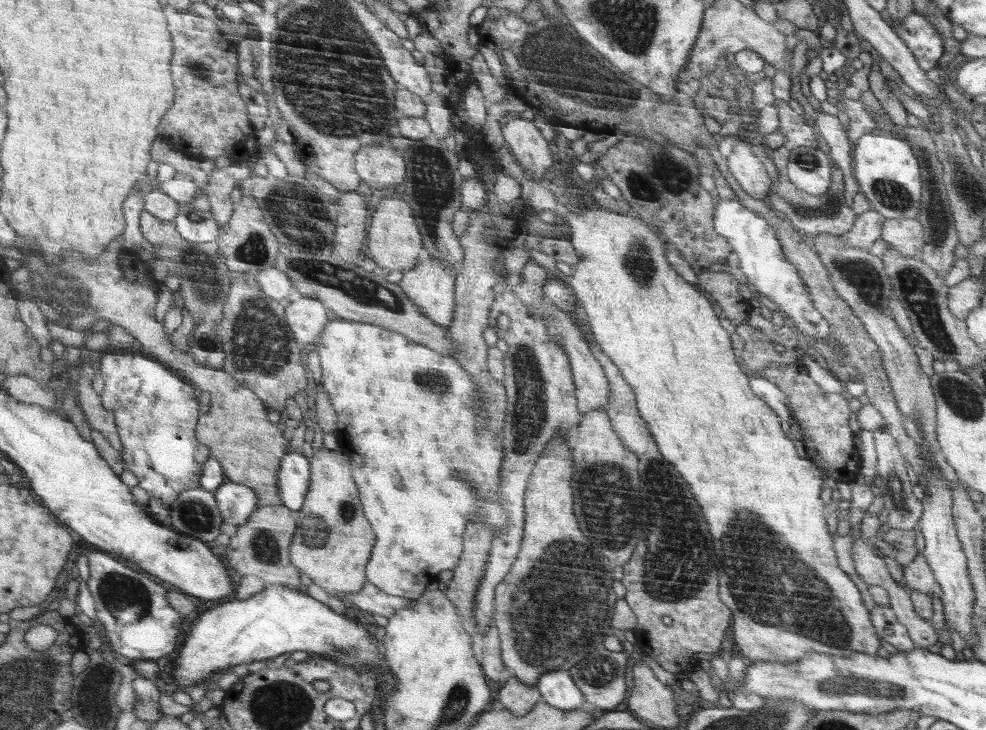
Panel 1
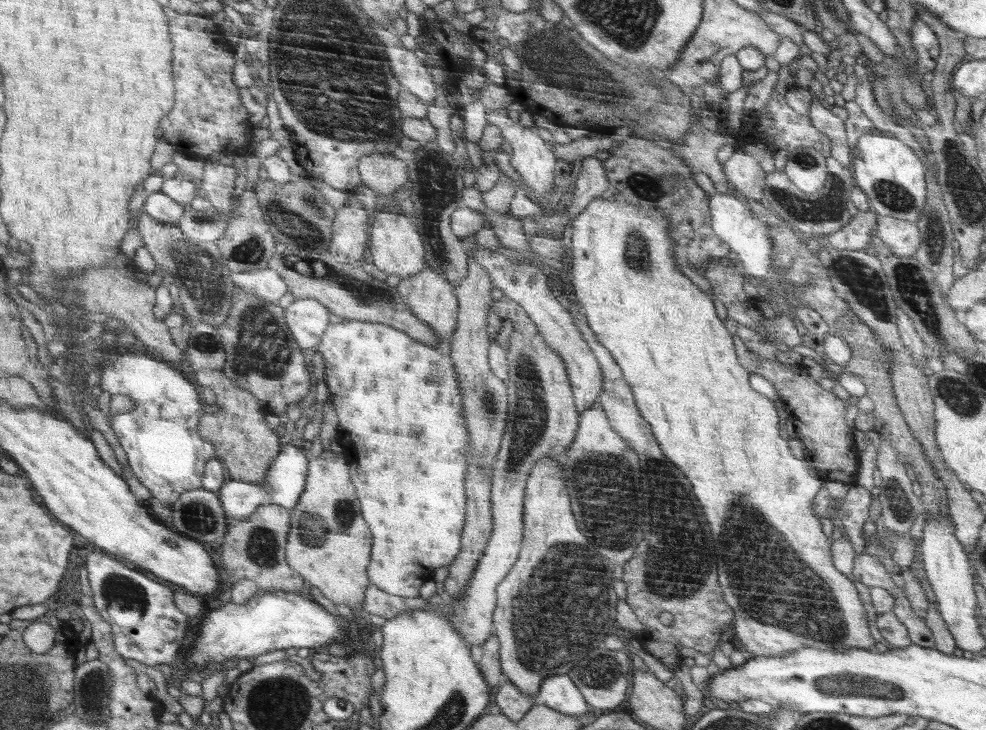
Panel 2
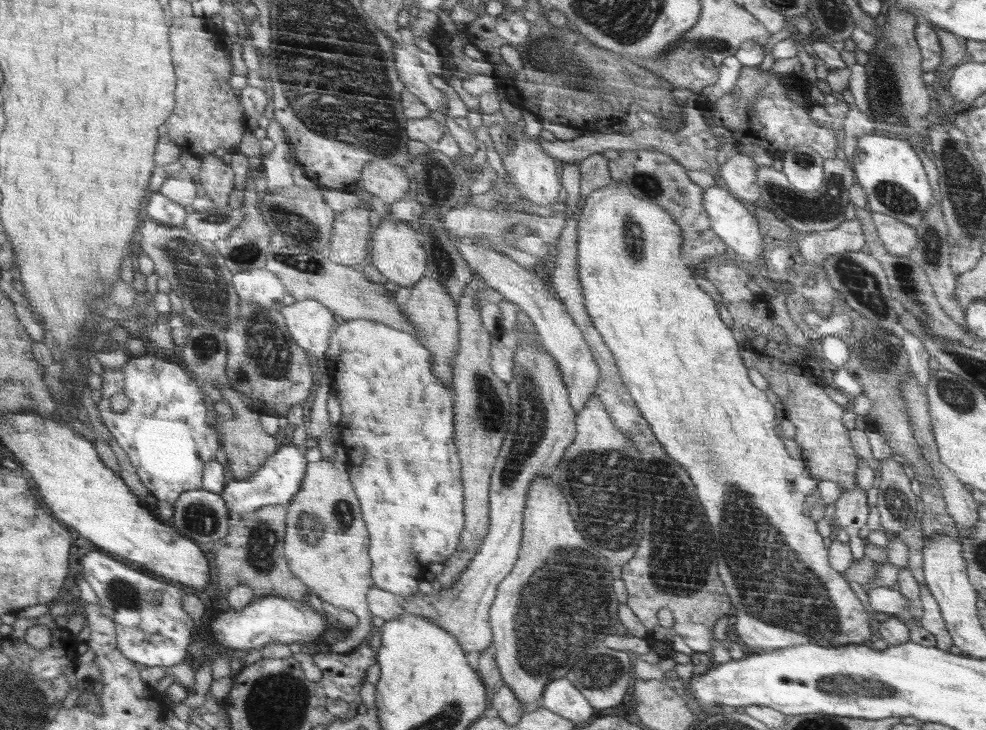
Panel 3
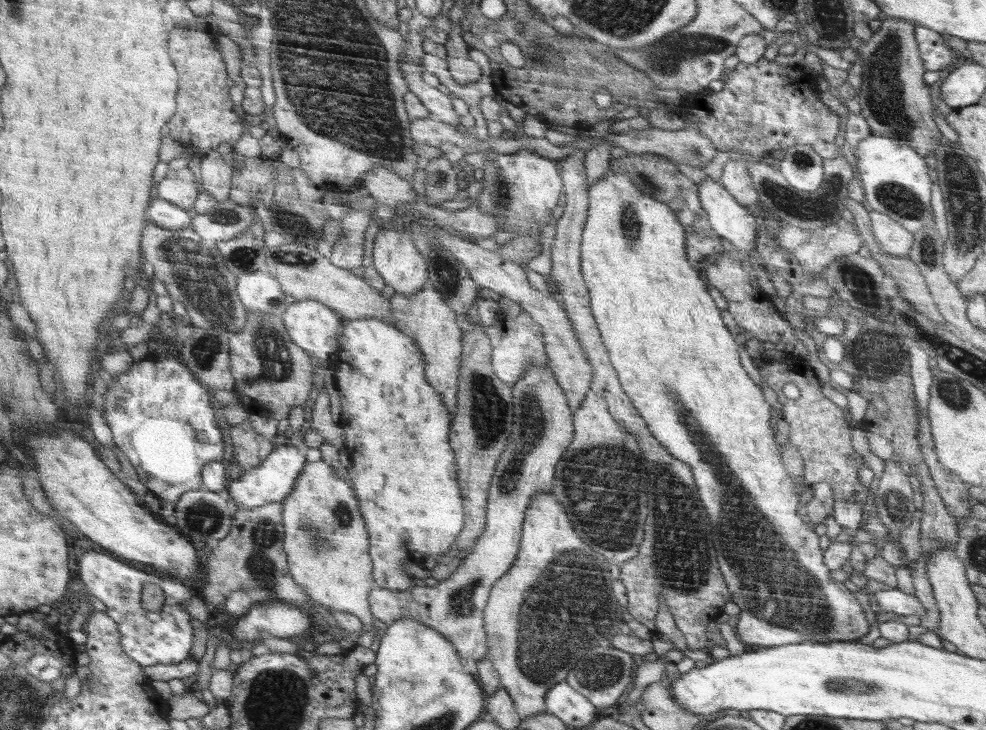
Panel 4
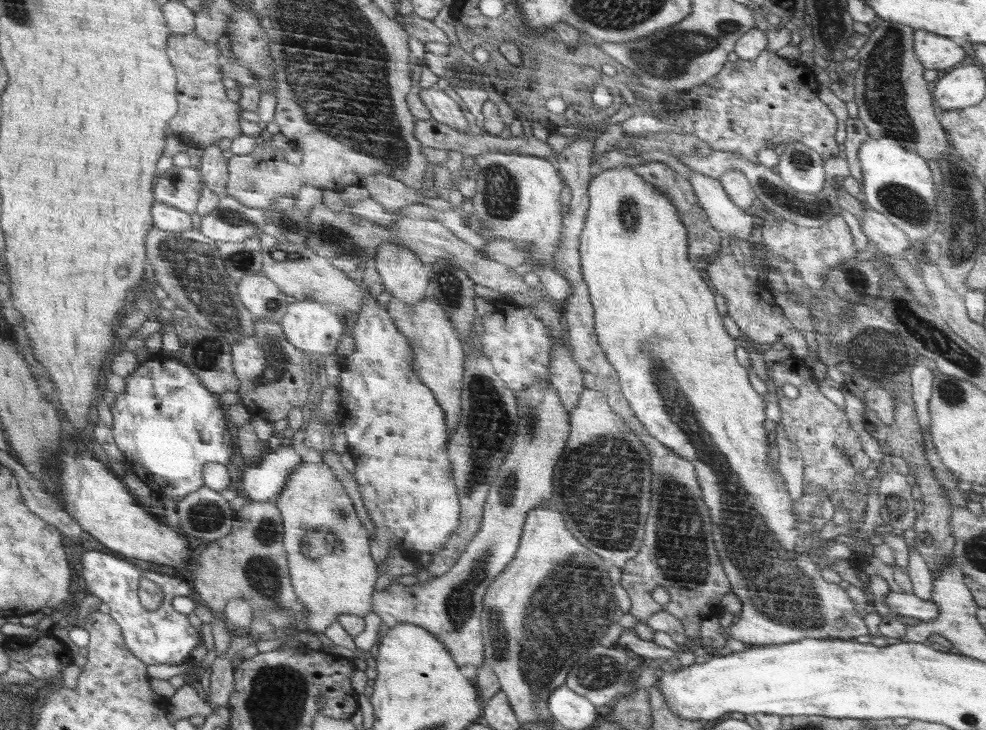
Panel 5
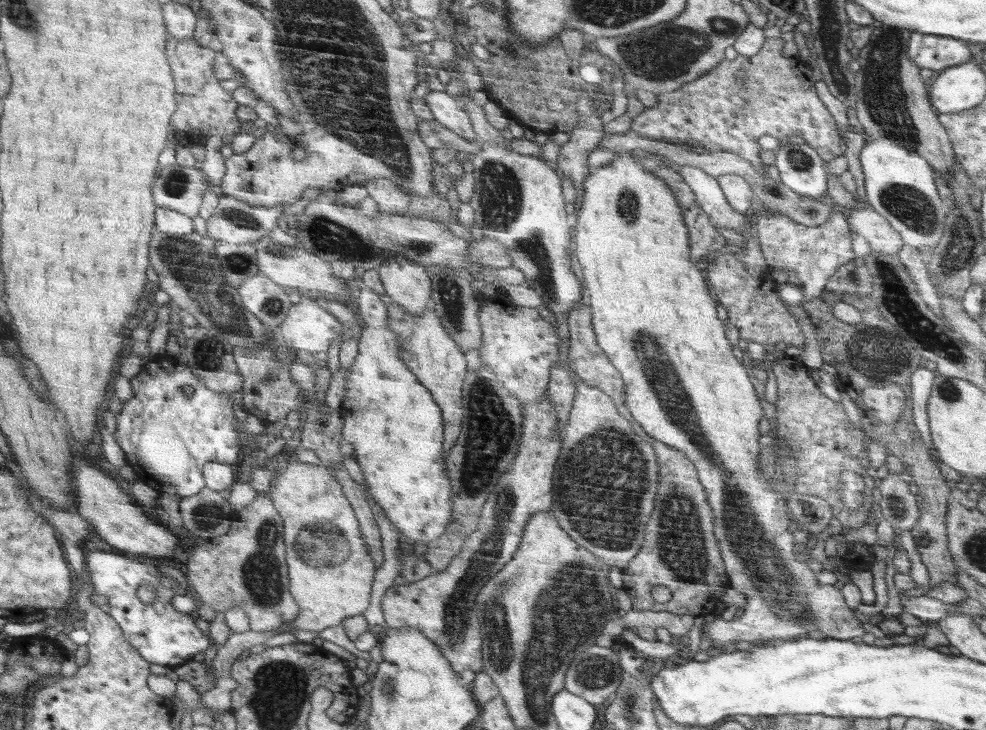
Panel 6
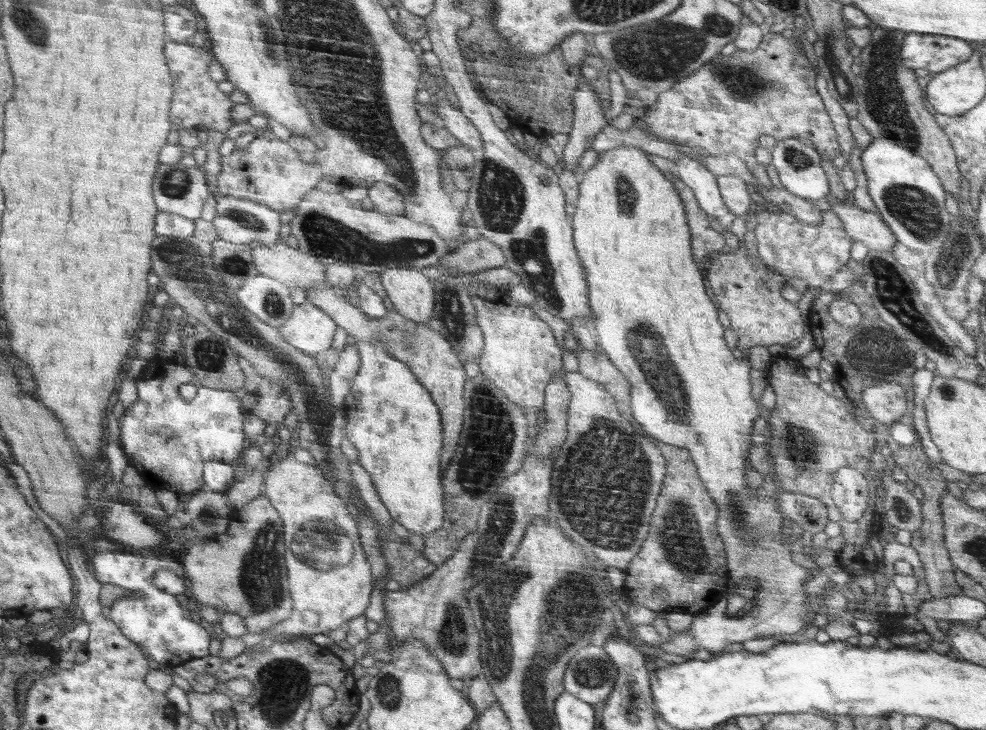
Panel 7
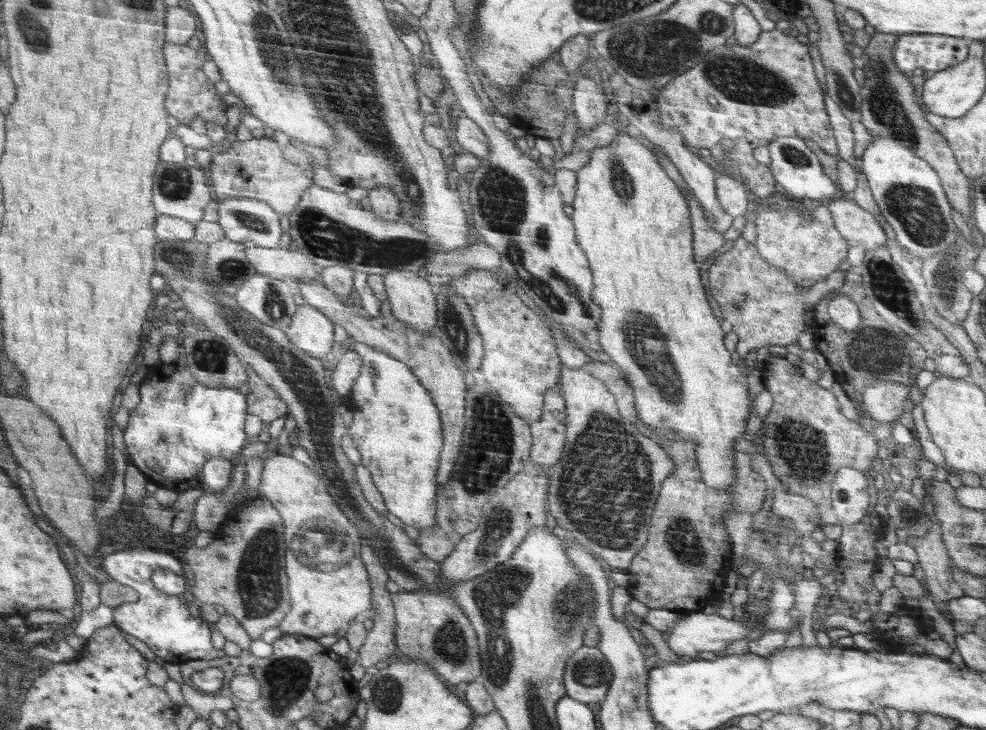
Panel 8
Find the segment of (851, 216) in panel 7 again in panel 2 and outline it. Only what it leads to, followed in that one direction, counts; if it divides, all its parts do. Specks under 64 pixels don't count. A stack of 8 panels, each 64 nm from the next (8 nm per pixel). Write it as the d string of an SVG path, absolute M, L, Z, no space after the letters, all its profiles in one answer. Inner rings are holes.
M877 215L876 236L897 255L913 256L919 249L921 234L915 222Z

